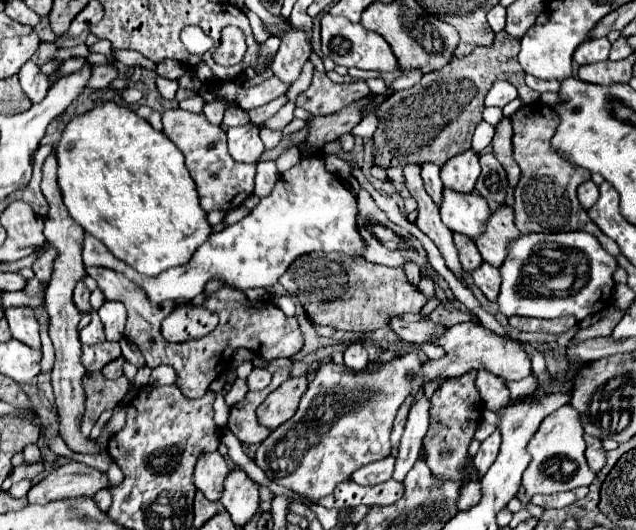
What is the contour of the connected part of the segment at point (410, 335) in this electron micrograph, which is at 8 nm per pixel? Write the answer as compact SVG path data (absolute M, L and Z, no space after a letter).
M390 317L390 329L406 343L428 343L432 335L438 335L442 331L442 325L432 321L420 321L420 323L406 323L400 317Z

